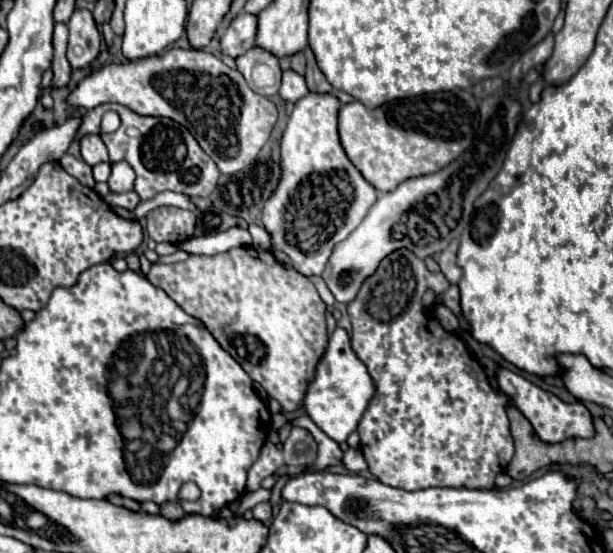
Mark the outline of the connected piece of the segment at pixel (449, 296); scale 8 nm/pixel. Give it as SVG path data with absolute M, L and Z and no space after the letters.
M450 285L450 287L442 293L440 303L442 303L444 307L448 307L454 315L460 317L460 307L458 307L458 287L456 287L456 285Z

